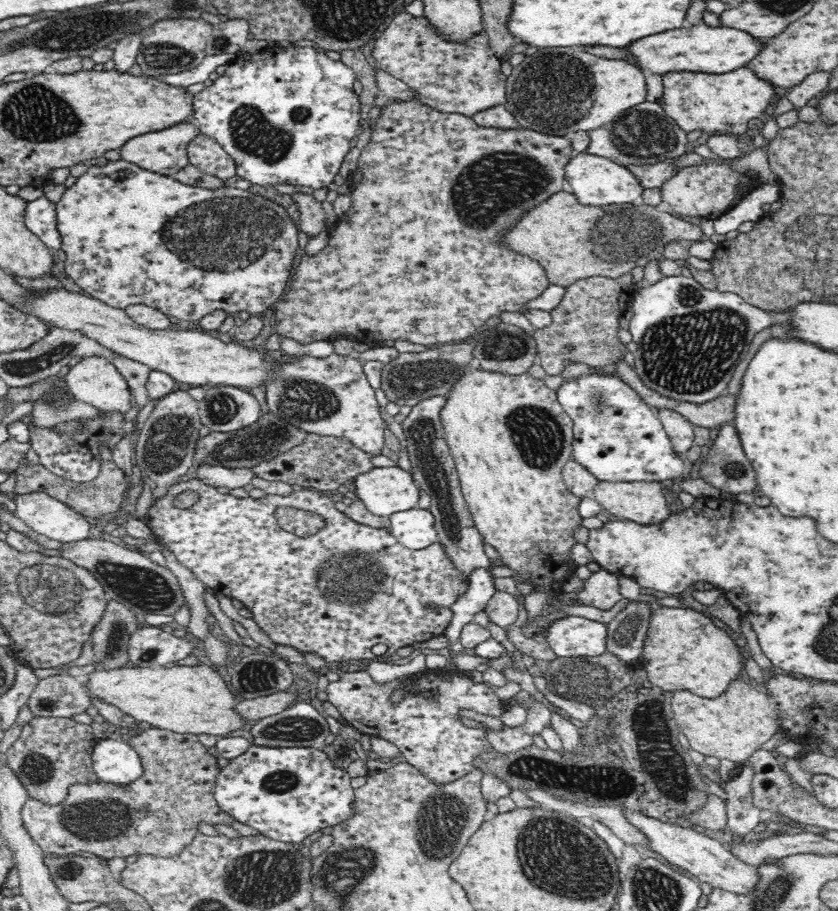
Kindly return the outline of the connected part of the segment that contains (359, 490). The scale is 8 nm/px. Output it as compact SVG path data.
M399 466L372 467L356 477L356 499L360 499L372 514L390 516L418 506L419 487Z

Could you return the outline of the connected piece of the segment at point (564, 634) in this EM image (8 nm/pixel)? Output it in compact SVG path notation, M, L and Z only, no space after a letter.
M580 616L554 619L546 627L550 648L561 656L600 656L607 651L607 626Z

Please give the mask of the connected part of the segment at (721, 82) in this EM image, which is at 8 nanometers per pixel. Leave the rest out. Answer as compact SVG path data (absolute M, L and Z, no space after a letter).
M744 66L724 74L704 74L701 72L674 71L662 75L663 92L658 104L674 119L678 126L687 133L703 130L712 134L735 135L746 132L748 120L760 118L767 114L768 106L777 100L776 90L772 84L754 75L754 71Z

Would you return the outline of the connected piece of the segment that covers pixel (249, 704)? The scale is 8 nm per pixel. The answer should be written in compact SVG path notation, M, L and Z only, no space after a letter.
M291 688L288 691L242 700L236 704L236 711L246 721L260 721L262 718L274 716L290 707L292 702L300 697L300 694L295 691L294 688Z

